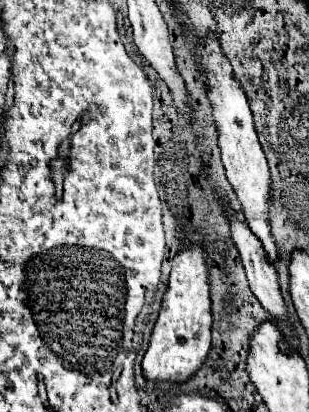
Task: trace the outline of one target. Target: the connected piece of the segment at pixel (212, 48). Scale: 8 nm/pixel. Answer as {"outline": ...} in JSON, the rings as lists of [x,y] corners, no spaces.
{"outline":[[[209,37],[205,47],[201,49],[201,63],[203,63],[203,73],[207,77],[209,101],[213,105],[213,117],[215,117],[215,125],[217,125],[217,133],[219,133],[219,149],[221,149],[223,165],[227,171],[227,179],[229,179],[233,191],[237,193],[237,199],[243,207],[249,229],[263,243],[269,263],[275,263],[277,245],[271,235],[271,219],[269,219],[271,175],[269,175],[265,153],[257,139],[257,131],[253,127],[253,115],[251,115],[247,97],[245,97],[241,85],[235,81],[235,77],[231,73],[231,65],[223,57],[219,41],[215,37]]]}

